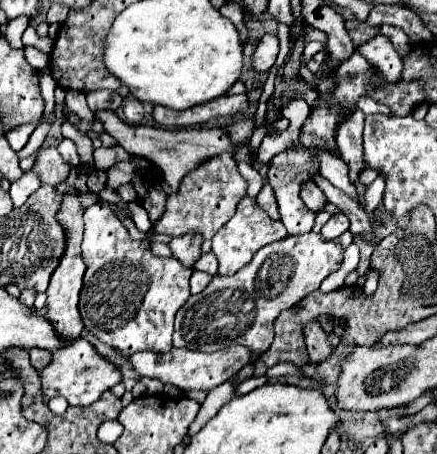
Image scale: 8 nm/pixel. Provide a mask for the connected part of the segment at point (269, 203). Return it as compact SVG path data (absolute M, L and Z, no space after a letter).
M265 184L261 188L261 192L257 194L257 206L267 212L273 220L279 220L279 208L277 208L277 200L273 196L273 188L269 188L269 184Z

